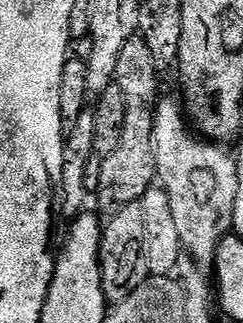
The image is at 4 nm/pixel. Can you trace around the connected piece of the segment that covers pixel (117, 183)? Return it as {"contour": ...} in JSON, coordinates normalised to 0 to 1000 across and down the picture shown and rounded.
{"contour":[[[576,108],[523,111],[510,146],[494,155],[494,186],[477,195],[469,260],[494,269],[510,294],[510,418],[494,430],[494,455],[461,467],[420,502],[420,526],[403,536],[403,622],[440,635],[453,653],[502,647],[527,628],[580,622],[593,601],[638,570],[650,520],[634,477],[634,350],[650,337],[658,285],[650,288],[658,232],[642,220],[642,195],[626,195],[626,158],[609,158],[609,133]]]}

